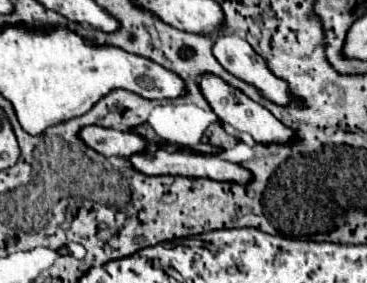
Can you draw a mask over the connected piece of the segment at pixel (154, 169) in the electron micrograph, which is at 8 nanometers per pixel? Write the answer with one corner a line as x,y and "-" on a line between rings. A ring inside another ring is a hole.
148,148
142,154
132,154
128,158
130,166
136,172
148,174
148,176
160,176
160,174
178,174
188,178
212,178
212,180
228,180
228,182
240,182
246,184
252,180
252,174
244,170
240,164
222,160
220,156
204,156
204,154
192,154
186,150
170,150
170,148

